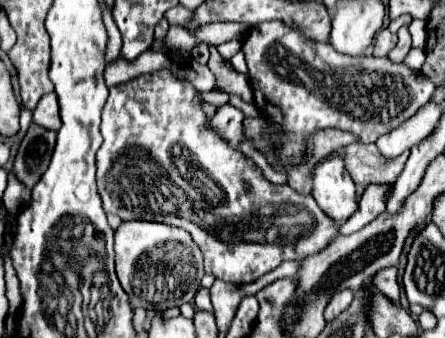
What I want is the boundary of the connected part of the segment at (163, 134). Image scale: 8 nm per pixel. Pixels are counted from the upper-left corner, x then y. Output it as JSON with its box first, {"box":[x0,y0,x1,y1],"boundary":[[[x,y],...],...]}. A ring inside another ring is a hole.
{"box":[97,70,339,284],"boundary":[[[169,70],[143,74],[143,76],[137,76],[137,78],[129,80],[129,82],[125,82],[125,84],[119,84],[119,86],[111,88],[109,96],[105,100],[101,118],[103,118],[101,134],[103,134],[105,142],[97,152],[97,186],[99,186],[99,194],[101,194],[101,200],[103,200],[105,212],[107,214],[117,214],[121,220],[149,220],[149,222],[163,222],[163,224],[185,228],[195,238],[195,242],[199,242],[199,246],[203,246],[205,272],[217,276],[223,282],[251,284],[257,278],[261,278],[265,272],[271,272],[273,268],[277,268],[285,260],[303,260],[303,258],[307,258],[311,254],[321,252],[339,234],[339,224],[333,218],[329,218],[317,206],[313,196],[303,196],[303,194],[295,192],[287,184],[265,182],[261,170],[251,160],[243,158],[243,154],[237,154],[237,150],[227,146],[227,142],[221,142],[221,138],[207,126],[207,118],[199,108],[199,98],[195,94],[195,88],[191,84],[187,84],[187,82],[177,80]],[[301,206],[303,206],[303,224],[297,218],[297,214],[301,212]]]}

